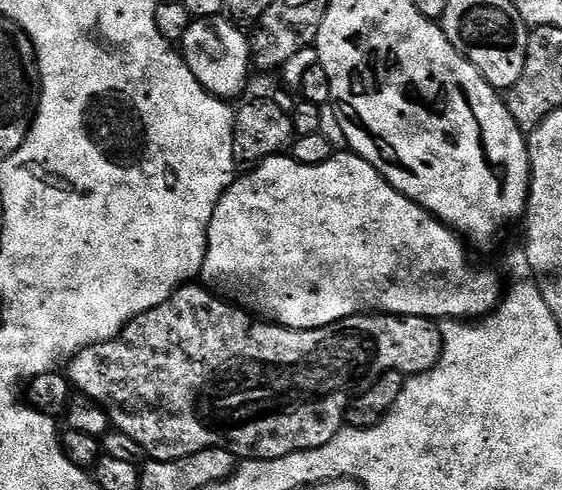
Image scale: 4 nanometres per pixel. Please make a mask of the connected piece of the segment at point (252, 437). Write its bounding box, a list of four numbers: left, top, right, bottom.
[66,282,444,461]

